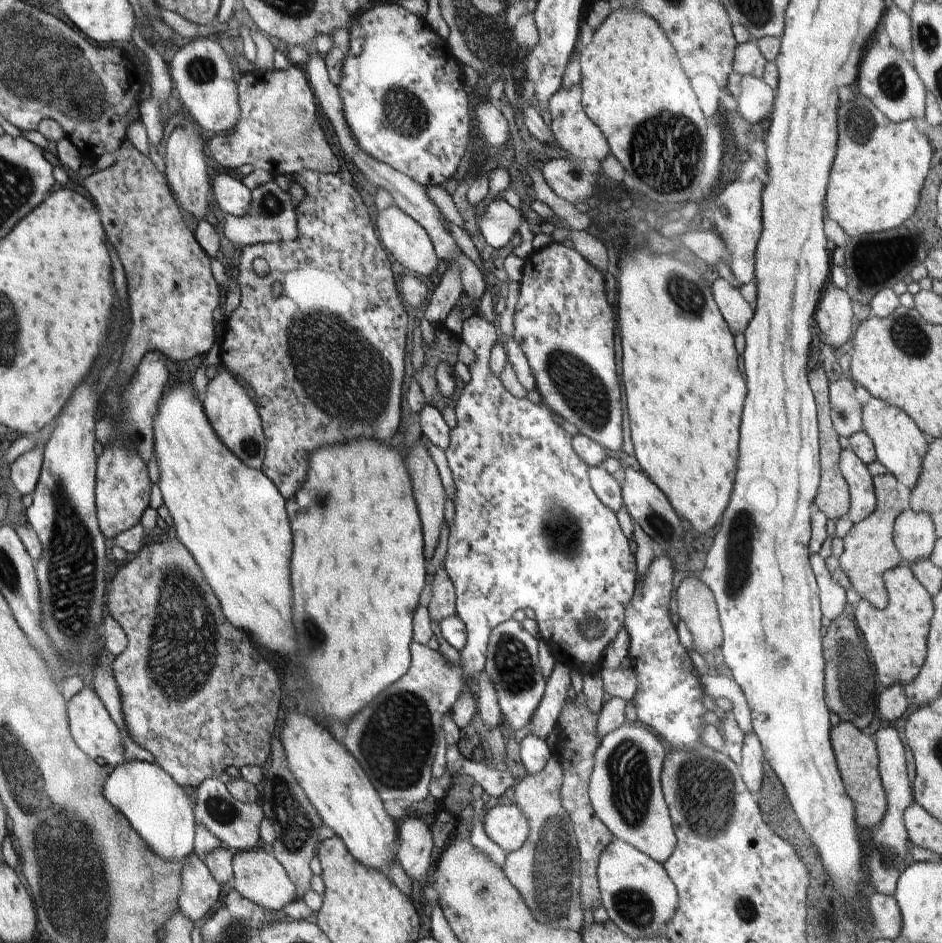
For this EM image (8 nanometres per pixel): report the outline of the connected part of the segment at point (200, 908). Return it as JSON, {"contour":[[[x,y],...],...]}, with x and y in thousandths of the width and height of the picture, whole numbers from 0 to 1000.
{"contour":[[[205,903],[194,912],[196,912],[192,923],[194,946],[190,952],[190,967],[205,980],[215,978],[220,965],[232,952],[232,937],[228,935],[220,918]]]}

